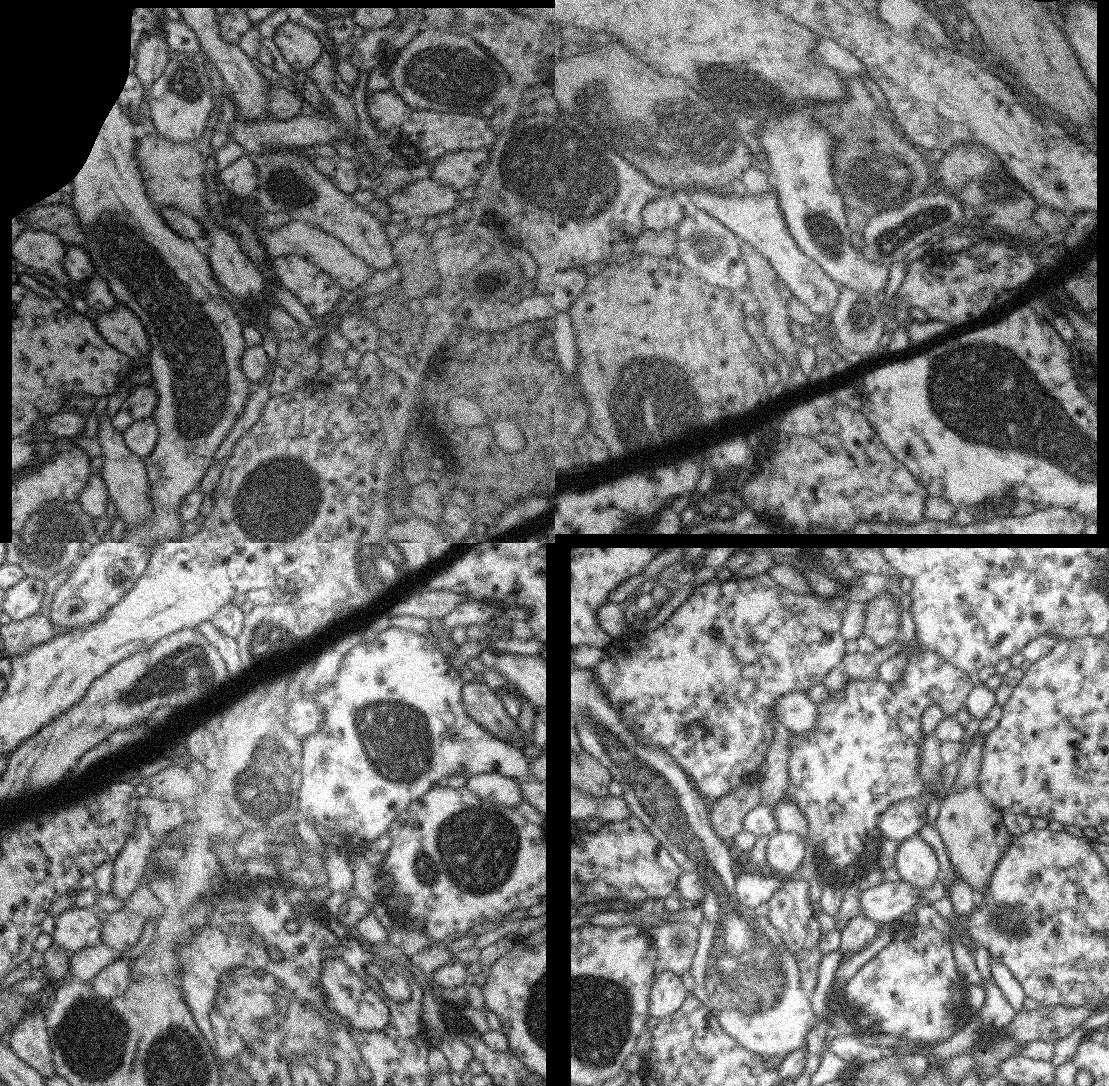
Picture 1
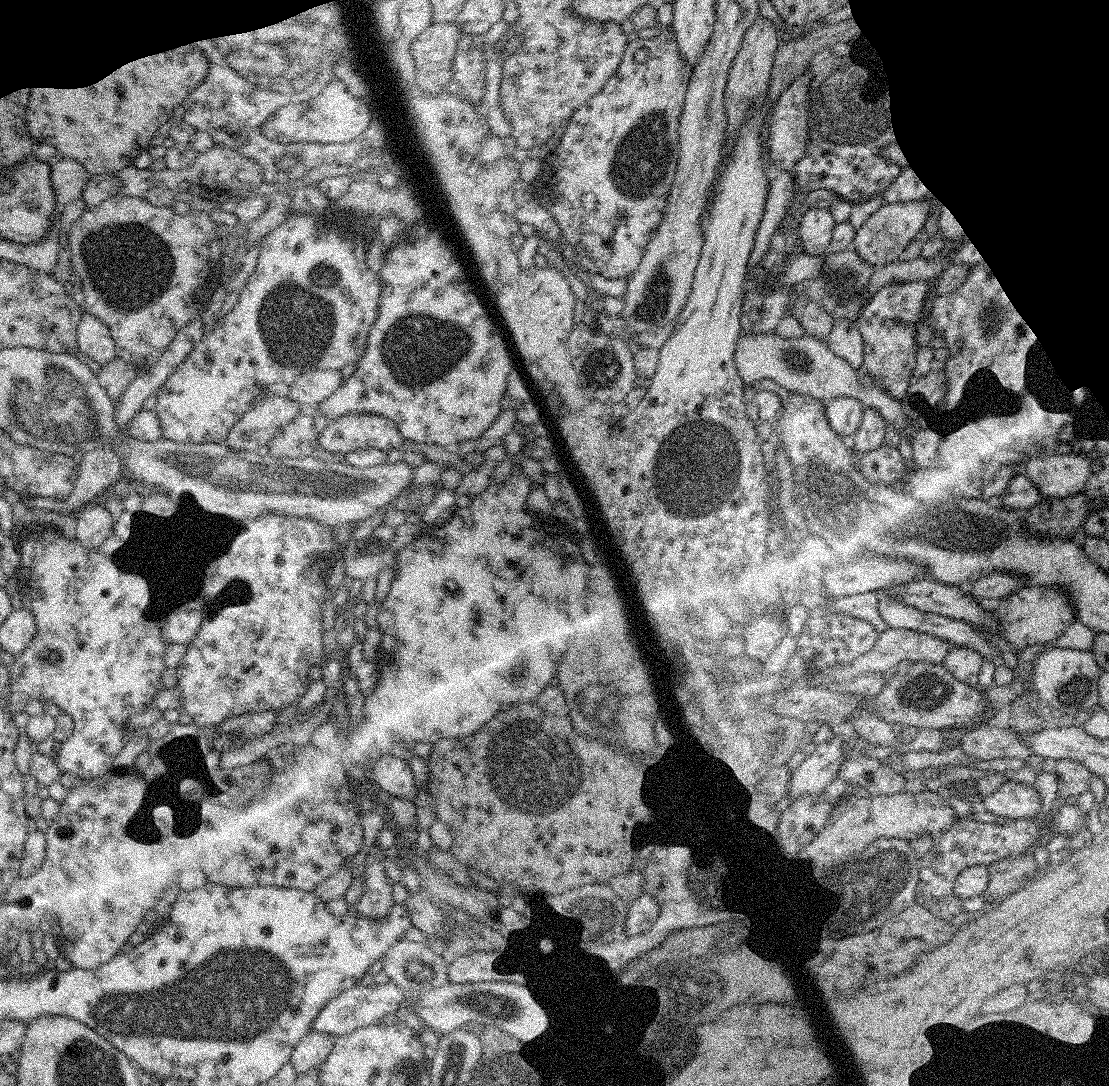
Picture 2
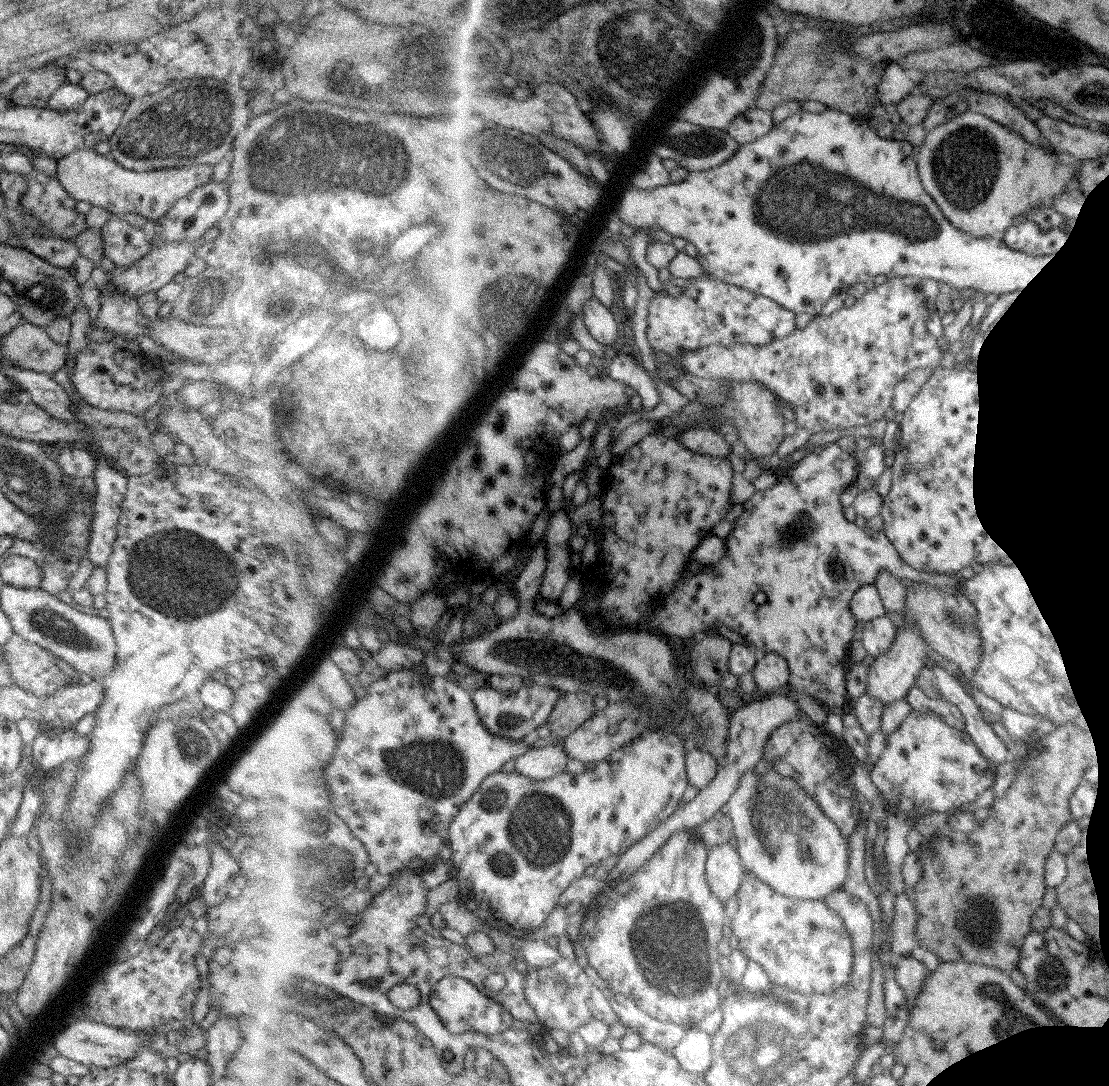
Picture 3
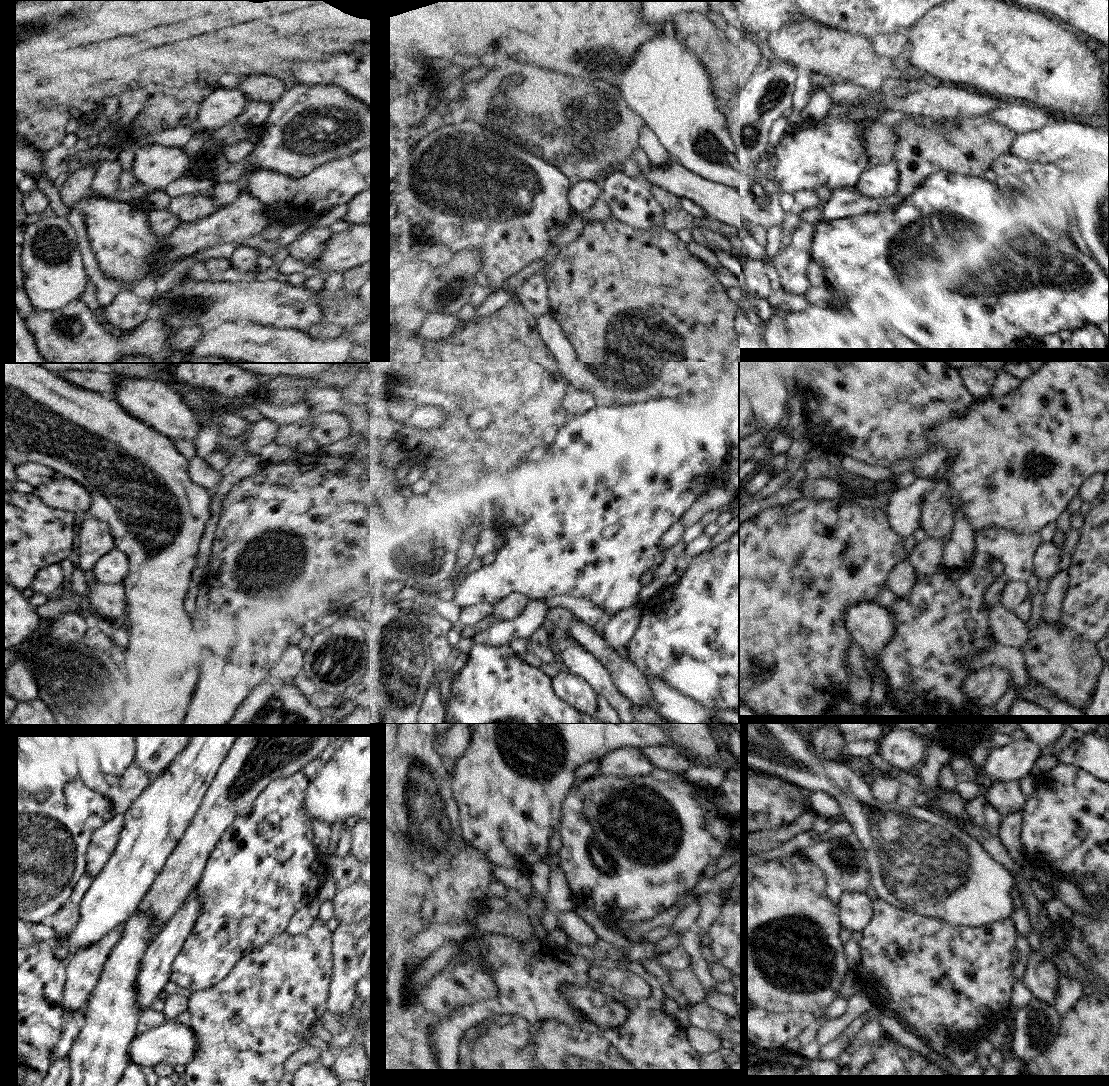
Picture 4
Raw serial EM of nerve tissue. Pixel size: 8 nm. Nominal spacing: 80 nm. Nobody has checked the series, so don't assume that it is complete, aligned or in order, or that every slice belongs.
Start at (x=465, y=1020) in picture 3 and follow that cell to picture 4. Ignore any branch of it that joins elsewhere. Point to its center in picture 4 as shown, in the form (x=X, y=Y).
(x=607, y=1013)

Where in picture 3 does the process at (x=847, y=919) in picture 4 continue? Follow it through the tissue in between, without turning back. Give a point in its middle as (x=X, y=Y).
(x=725, y=872)

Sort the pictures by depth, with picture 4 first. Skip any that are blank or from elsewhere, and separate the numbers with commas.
4, 1, 2, 3

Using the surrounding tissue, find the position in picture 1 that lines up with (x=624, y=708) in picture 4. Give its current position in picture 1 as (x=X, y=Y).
(x=530, y=730)

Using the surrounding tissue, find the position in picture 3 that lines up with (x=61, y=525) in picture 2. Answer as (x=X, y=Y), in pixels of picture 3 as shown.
(x=796, y=690)

